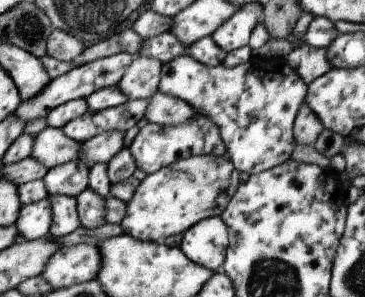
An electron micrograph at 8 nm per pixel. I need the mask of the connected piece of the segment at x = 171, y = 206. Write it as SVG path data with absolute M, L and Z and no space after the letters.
M193 155L179 159L169 166L161 167L154 173L148 173L140 180L131 200L126 202L125 214L119 225L123 229L123 234L132 236L134 239L162 244L167 236L183 234L190 226L204 218L220 216L233 194L235 194L239 183L238 170L225 156Z

